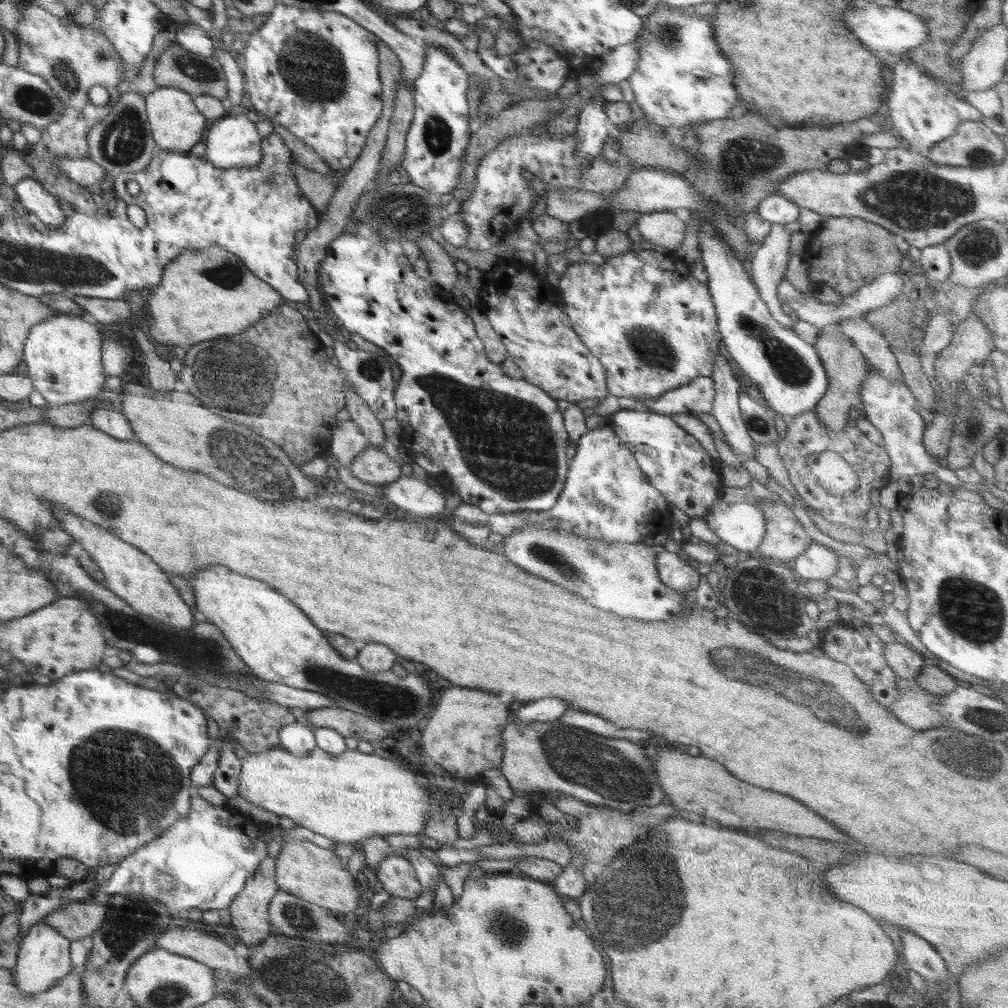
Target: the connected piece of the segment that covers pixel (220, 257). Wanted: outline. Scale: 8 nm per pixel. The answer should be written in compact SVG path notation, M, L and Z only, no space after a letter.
M219 246L204 250L183 251L180 256L164 267L161 281L146 294L148 334L160 344L173 344L183 351L185 348L222 335L235 335L264 318L268 311L282 304L286 299L271 284L266 284L260 277L252 274L244 263L231 252Z

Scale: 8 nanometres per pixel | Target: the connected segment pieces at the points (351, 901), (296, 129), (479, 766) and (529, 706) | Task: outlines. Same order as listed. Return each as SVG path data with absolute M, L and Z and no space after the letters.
M294 840L282 845L280 855L275 861L275 882L279 890L328 909L339 917L360 910L363 890L358 886L358 882L352 879L352 874L345 867L345 860L335 855L332 850L325 850L306 840Z
M278 2L271 10L270 18L268 18L264 26L262 26L260 30L252 30L245 38L246 45L243 50L244 66L241 70L243 73L243 90L245 90L245 94L248 94L248 100L250 100L253 109L261 112L268 120L274 121L277 125L287 128L293 135L296 135L298 139L302 140L305 145L312 147L330 169L334 172L348 170L360 156L369 130L381 117L383 109L377 40L376 35L356 24L354 20L348 19L348 16L344 16L342 13L325 11L324 9L301 9L295 6L286 6L284 3Z
M465 686L449 688L438 700L434 714L429 717L427 724L423 726L420 741L421 750L428 754L436 764L440 764L451 774L458 774L462 778L476 776L488 768L499 768L505 751L502 731L507 725L510 707L500 701L496 691L471 689Z
M548 696L536 701L527 701L525 704L516 705L515 722L517 724L531 724L531 722L546 722L562 716L569 704L561 698Z

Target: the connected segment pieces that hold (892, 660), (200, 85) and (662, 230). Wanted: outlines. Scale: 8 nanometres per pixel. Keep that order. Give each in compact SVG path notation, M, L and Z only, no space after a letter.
M898 639L884 647L884 656L887 665L899 678L913 679L928 662L927 659L910 646L906 646Z
M177 42L167 47L154 64L153 76L159 87L176 87L194 97L210 95L220 100L228 97L228 89L222 65L214 54L202 56L182 48Z
M668 210L641 213L636 227L651 246L660 245L668 250L677 250L687 231L687 224Z

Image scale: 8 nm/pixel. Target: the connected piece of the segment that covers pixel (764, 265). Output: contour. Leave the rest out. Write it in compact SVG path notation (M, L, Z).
M771 223L769 235L763 240L762 246L749 257L747 270L754 286L758 289L760 298L766 303L774 320L777 320L784 326L792 327L794 322L790 319L790 315L786 315L782 311L781 302L777 297L777 286L782 282L789 263L790 252L788 249L790 246L790 235L783 224Z

